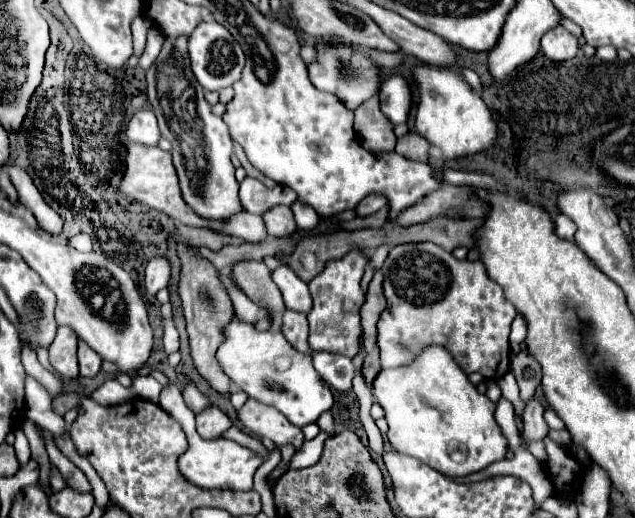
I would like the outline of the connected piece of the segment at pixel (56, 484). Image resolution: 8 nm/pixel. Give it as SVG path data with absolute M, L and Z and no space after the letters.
M51 464L51 474L49 474L49 484L51 484L51 490L53 490L53 492L57 492L57 490L61 490L61 488L65 488L65 486L67 486L65 478L61 476L61 472L57 470L57 466L55 466L55 464Z

